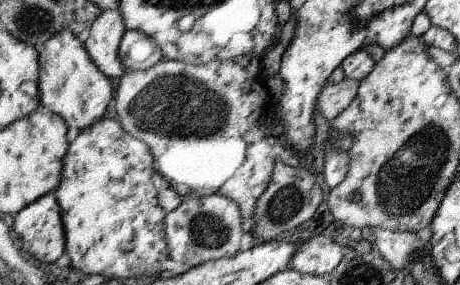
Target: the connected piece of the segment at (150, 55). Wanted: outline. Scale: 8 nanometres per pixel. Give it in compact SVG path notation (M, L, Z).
M128 30L124 36L120 53L126 66L126 72L149 70L166 58L161 45L143 31Z

